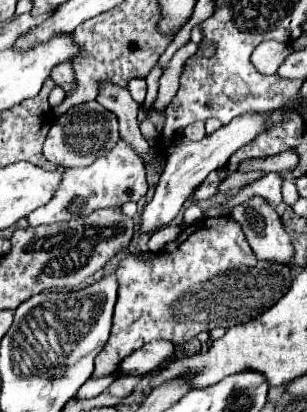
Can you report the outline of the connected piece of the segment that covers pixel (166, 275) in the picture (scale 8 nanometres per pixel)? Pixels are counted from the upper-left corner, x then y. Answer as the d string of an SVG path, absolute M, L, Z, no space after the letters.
M231 217L199 219L197 223L185 227L179 237L153 259L143 261L137 255L125 257L119 263L115 275L119 283L119 297L113 313L113 329L103 351L95 357L93 377L111 375L127 355L153 339L171 339L175 345L183 345L201 331L247 323L273 307L291 287L291 267L255 259L243 229Z

